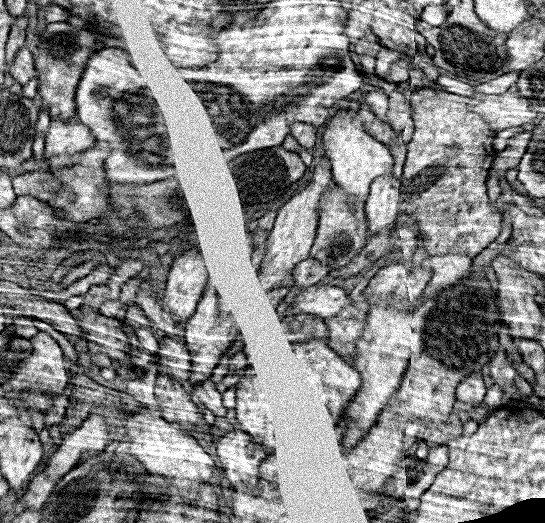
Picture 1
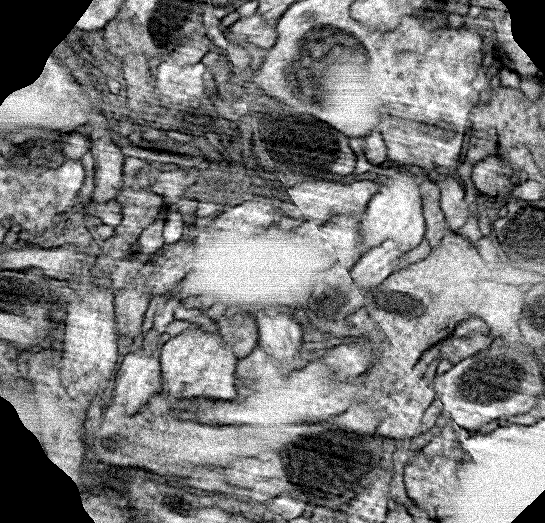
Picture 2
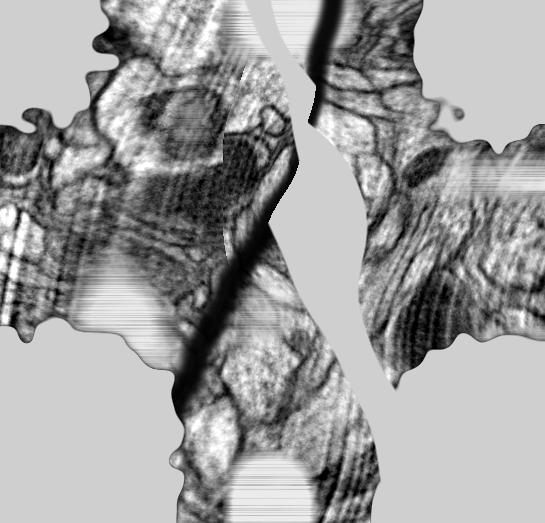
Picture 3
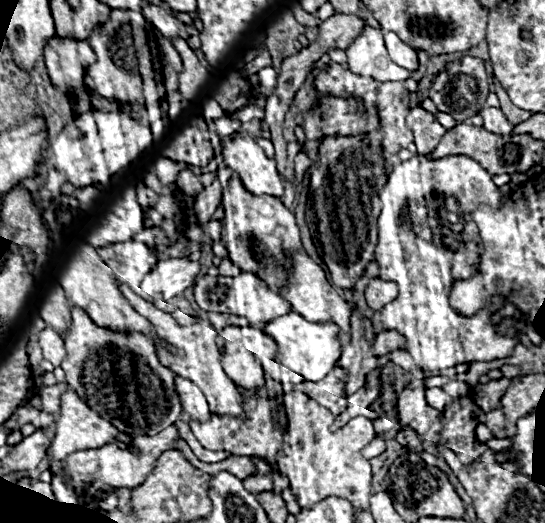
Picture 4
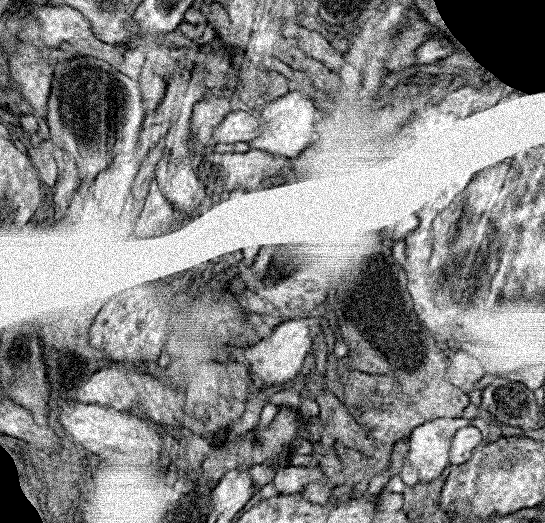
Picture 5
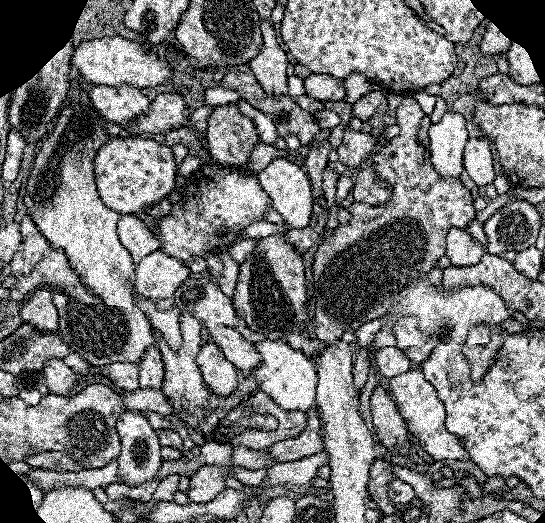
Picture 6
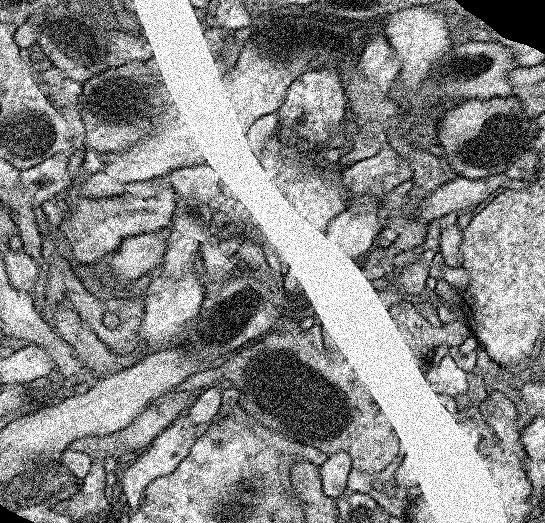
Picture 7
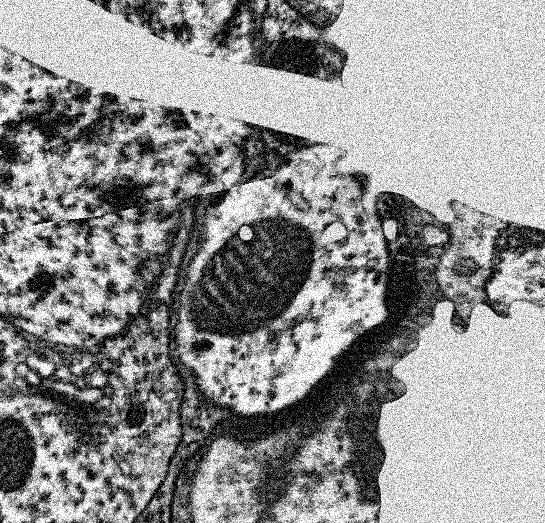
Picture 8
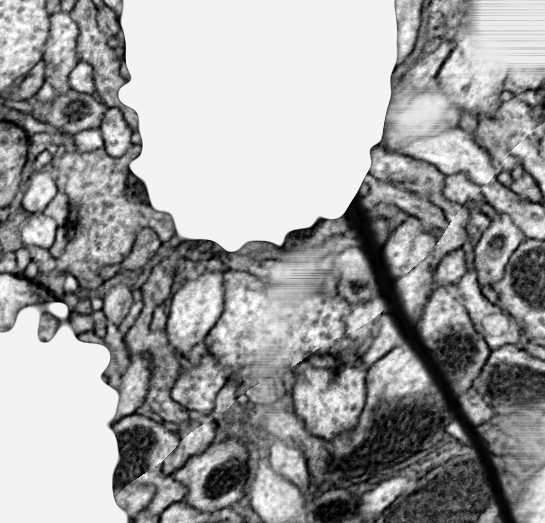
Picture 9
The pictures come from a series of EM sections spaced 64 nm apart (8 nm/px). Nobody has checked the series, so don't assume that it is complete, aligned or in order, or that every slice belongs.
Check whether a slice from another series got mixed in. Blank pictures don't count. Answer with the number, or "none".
8

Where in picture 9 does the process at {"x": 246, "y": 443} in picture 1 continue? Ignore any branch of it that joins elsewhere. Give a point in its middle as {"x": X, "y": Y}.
{"x": 289, "y": 463}

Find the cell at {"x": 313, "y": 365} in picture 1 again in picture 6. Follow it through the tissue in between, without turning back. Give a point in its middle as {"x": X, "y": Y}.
{"x": 132, "y": 174}

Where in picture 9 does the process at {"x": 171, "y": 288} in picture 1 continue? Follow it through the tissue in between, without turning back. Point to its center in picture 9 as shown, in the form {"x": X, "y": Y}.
{"x": 195, "y": 310}

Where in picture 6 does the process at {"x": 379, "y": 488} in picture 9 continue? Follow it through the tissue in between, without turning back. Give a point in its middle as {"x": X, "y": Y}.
{"x": 14, "y": 143}

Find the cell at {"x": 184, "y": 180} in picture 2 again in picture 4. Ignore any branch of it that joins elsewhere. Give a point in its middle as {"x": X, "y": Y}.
{"x": 267, "y": 80}

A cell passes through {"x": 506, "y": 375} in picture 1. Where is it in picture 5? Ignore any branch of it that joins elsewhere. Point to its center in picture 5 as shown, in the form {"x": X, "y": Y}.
{"x": 16, "y": 102}

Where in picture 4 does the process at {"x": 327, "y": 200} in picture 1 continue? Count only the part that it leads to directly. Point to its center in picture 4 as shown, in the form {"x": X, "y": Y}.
{"x": 246, "y": 297}

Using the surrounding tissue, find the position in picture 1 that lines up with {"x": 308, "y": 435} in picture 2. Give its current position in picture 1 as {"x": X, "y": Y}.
{"x": 428, "y": 314}

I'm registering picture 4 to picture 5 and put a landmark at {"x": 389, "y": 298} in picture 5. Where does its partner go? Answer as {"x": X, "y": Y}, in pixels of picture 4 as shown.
{"x": 357, "y": 212}

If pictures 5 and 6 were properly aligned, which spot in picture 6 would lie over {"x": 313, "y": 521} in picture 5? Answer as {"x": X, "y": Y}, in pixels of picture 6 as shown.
{"x": 362, "y": 51}

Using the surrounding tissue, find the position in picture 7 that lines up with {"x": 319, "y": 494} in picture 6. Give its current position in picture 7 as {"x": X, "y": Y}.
{"x": 57, "y": 395}

